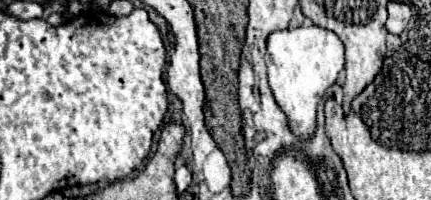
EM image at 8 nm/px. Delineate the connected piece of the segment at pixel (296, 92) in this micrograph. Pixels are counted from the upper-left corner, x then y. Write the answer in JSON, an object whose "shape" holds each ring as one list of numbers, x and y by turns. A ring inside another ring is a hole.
{"shape":[[316,24,276,30,266,38,266,66,268,82,278,106,290,120,290,128,300,138,312,138,316,130,316,108,328,86,338,80,344,68,342,40]]}

